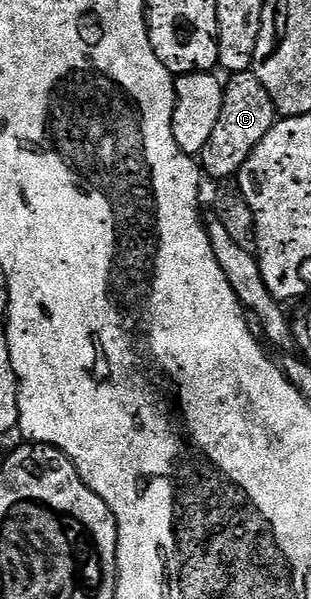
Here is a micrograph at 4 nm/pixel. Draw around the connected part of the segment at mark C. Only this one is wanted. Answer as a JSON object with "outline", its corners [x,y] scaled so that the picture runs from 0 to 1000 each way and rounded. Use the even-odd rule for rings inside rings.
{"outline":[[[814,122],[733,125],[720,139],[717,187],[704,187],[704,202],[678,219],[666,240],[653,240],[640,259],[640,275],[662,292],[695,301],[736,301],[772,290],[788,269],[820,254],[833,234],[871,220],[878,205],[897,192],[878,177],[871,160]]]}

